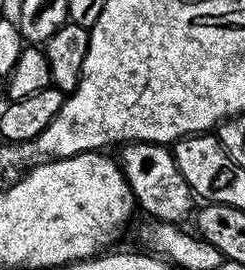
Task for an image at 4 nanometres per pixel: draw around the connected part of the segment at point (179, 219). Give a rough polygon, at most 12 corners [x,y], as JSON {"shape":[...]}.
{"shape":[[126,143],[118,162],[145,216],[183,224],[186,177],[159,143]]}

